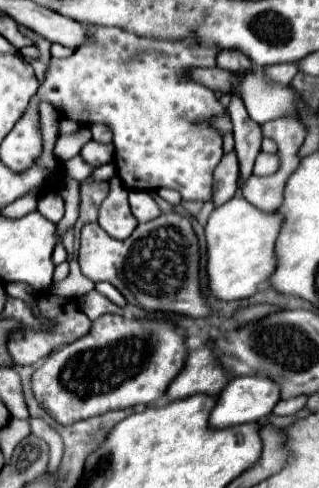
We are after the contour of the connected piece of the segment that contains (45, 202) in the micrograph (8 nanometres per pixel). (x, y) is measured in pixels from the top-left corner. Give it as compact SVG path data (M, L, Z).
M45 191L41 197L39 197L39 205L37 205L37 211L49 219L51 223L57 223L61 217L63 217L63 199L59 193L55 191Z

